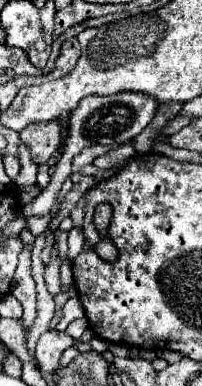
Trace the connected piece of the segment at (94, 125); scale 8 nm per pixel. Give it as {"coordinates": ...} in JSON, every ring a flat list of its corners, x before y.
{"coordinates":[[119,92,119,94,113,94,113,96,87,96,87,98,83,98,81,104,77,106,77,110,73,110,71,116,69,116,69,134,65,138,63,156,61,156,59,164,53,168,49,186,43,190,43,194,39,194,39,198,29,202,27,206,21,206,23,216,25,218,45,216,45,214,51,212,51,208,57,202,57,194,59,194,65,178,71,174,71,160,73,160,75,154,79,154,83,148,97,146,97,144,113,146,113,144,125,144,125,142,133,140,153,120,155,110,157,110,155,98,143,96,143,94]]}

